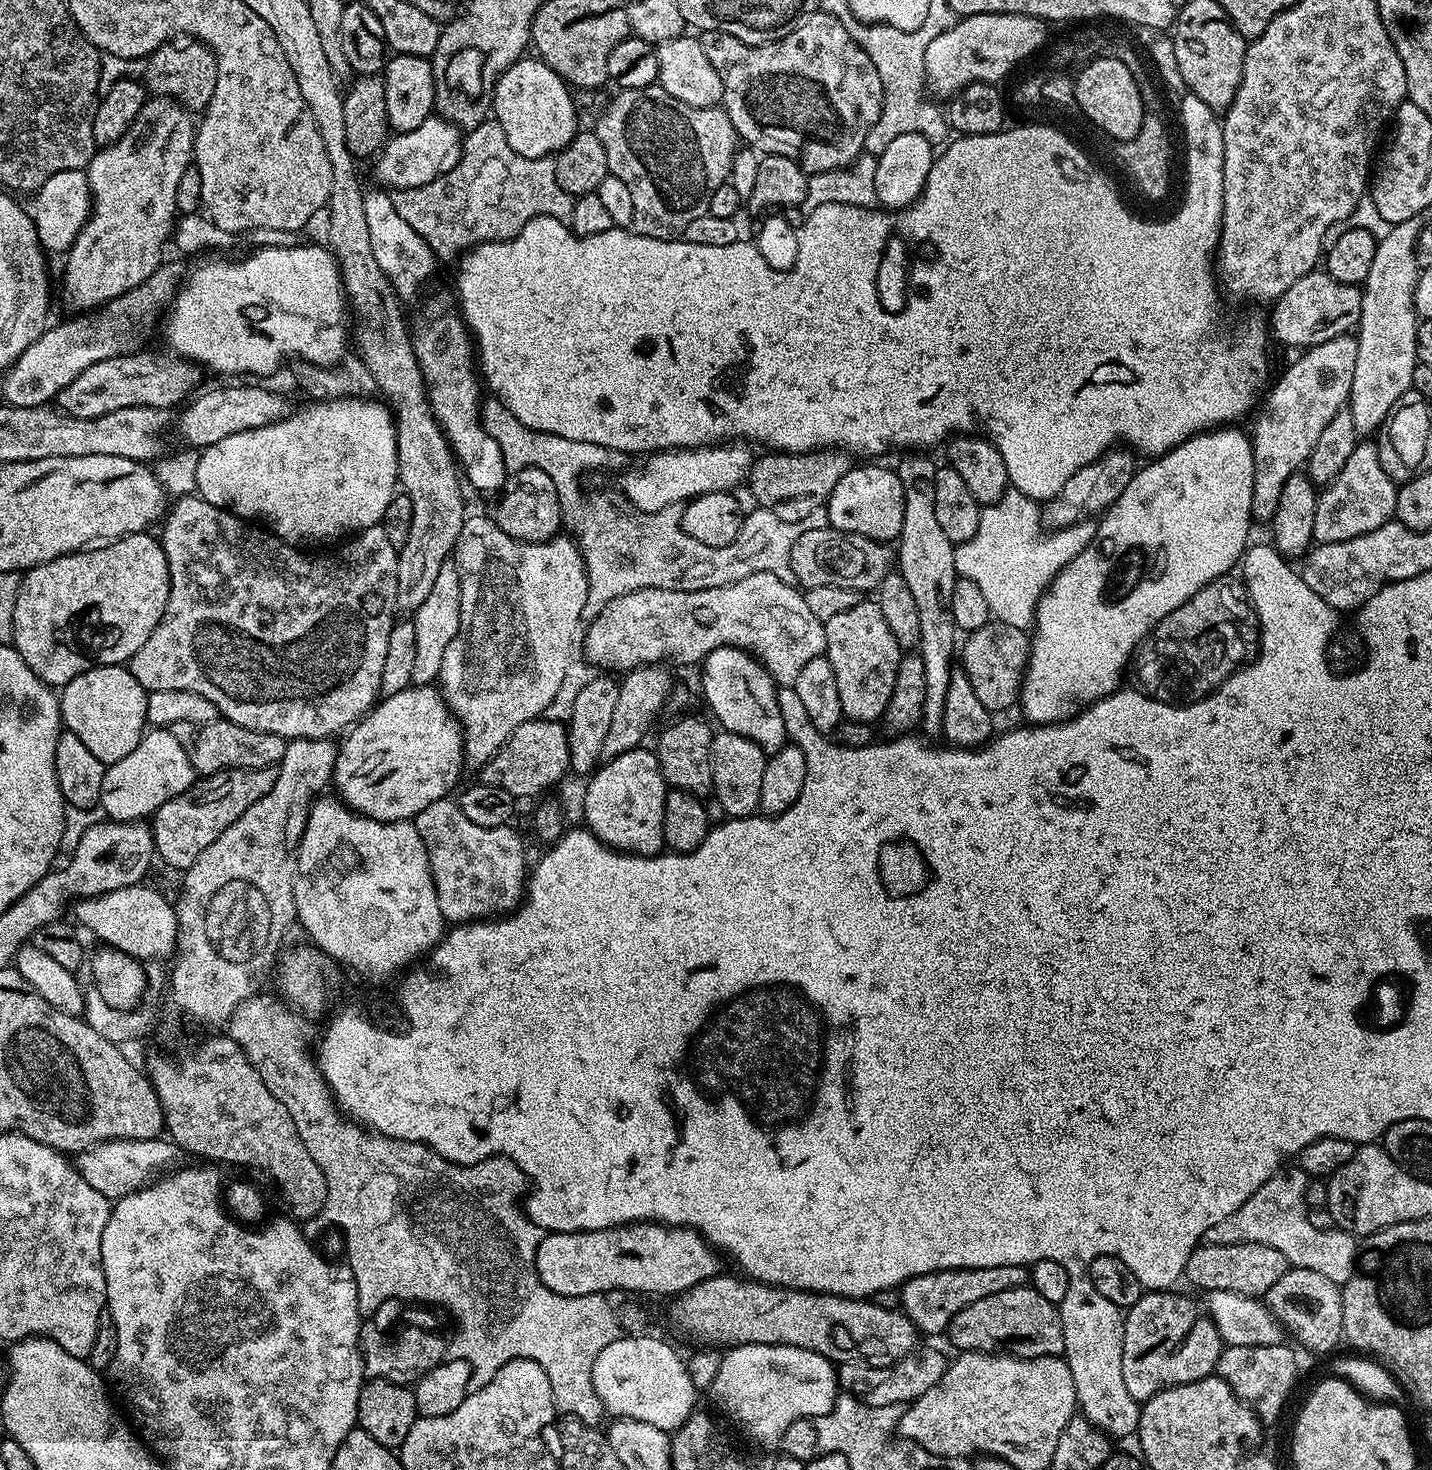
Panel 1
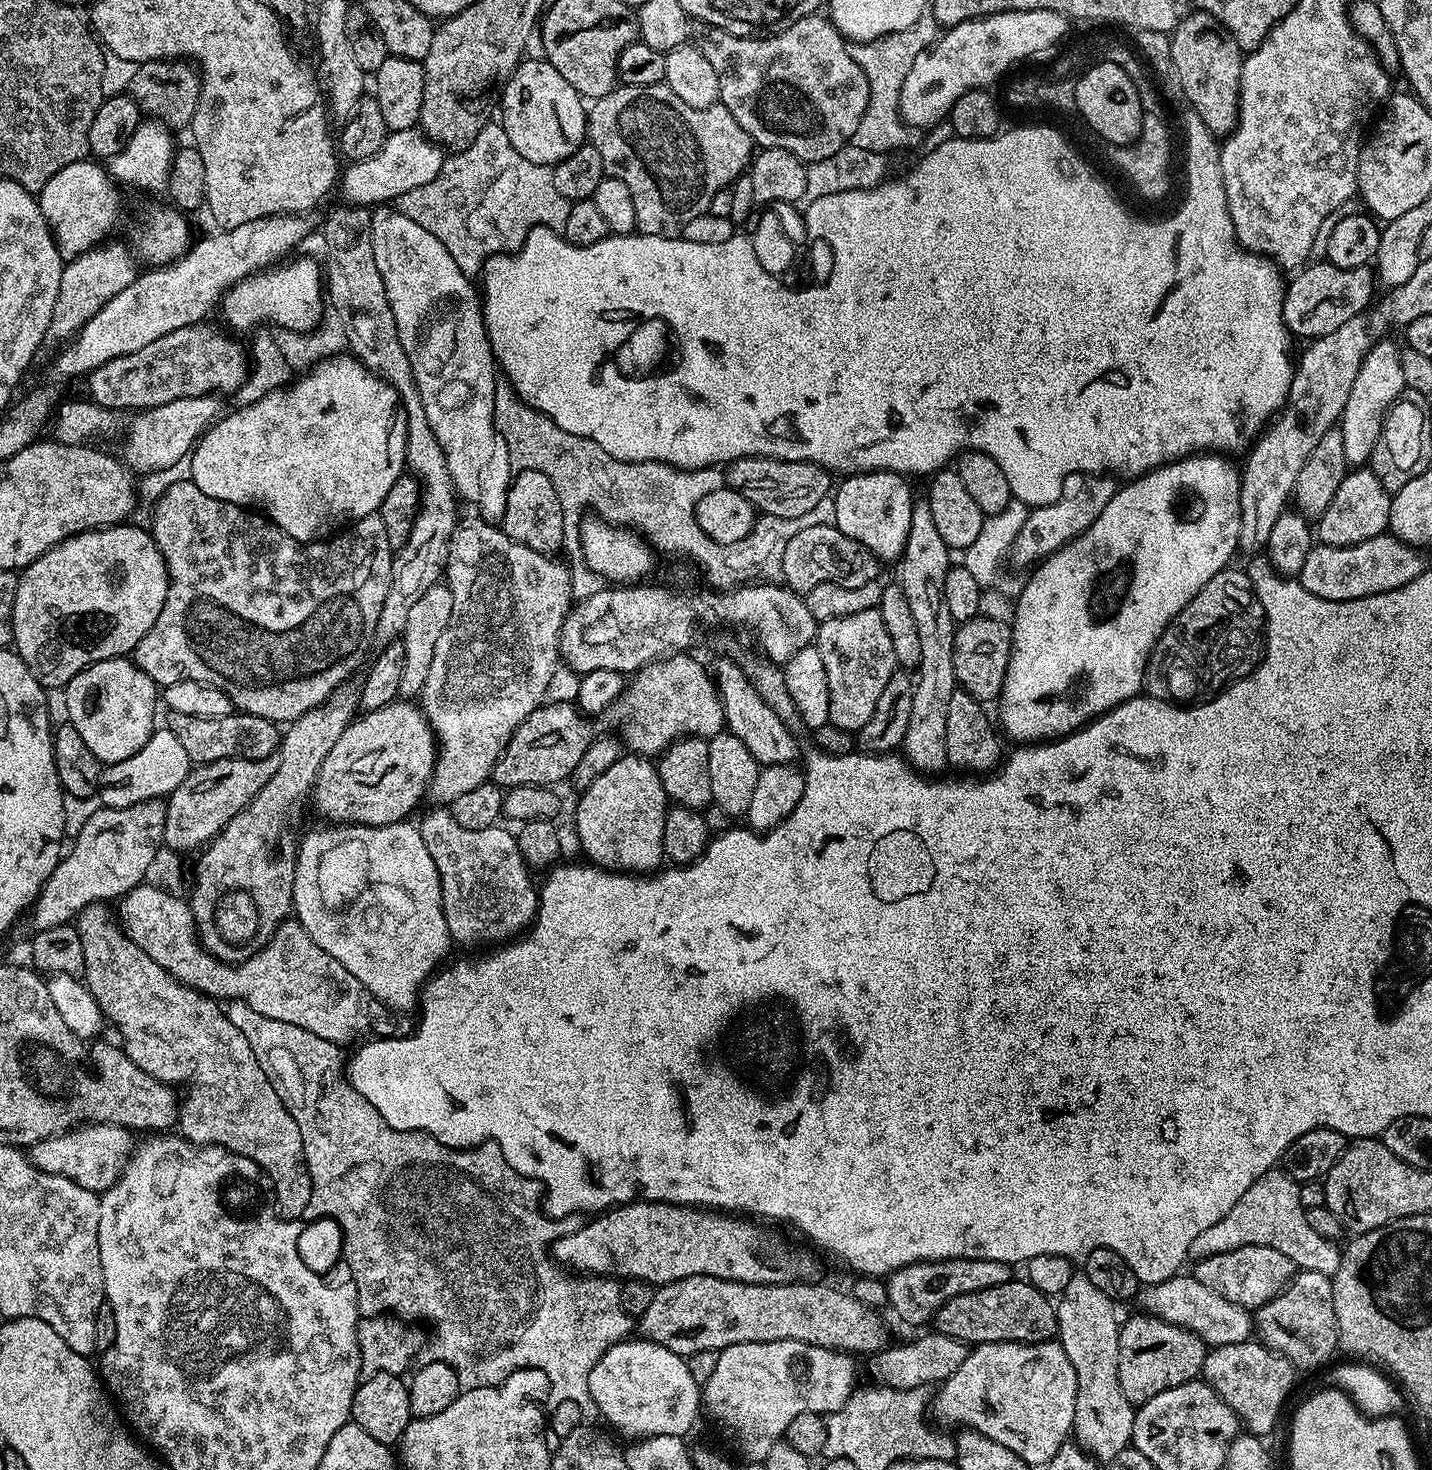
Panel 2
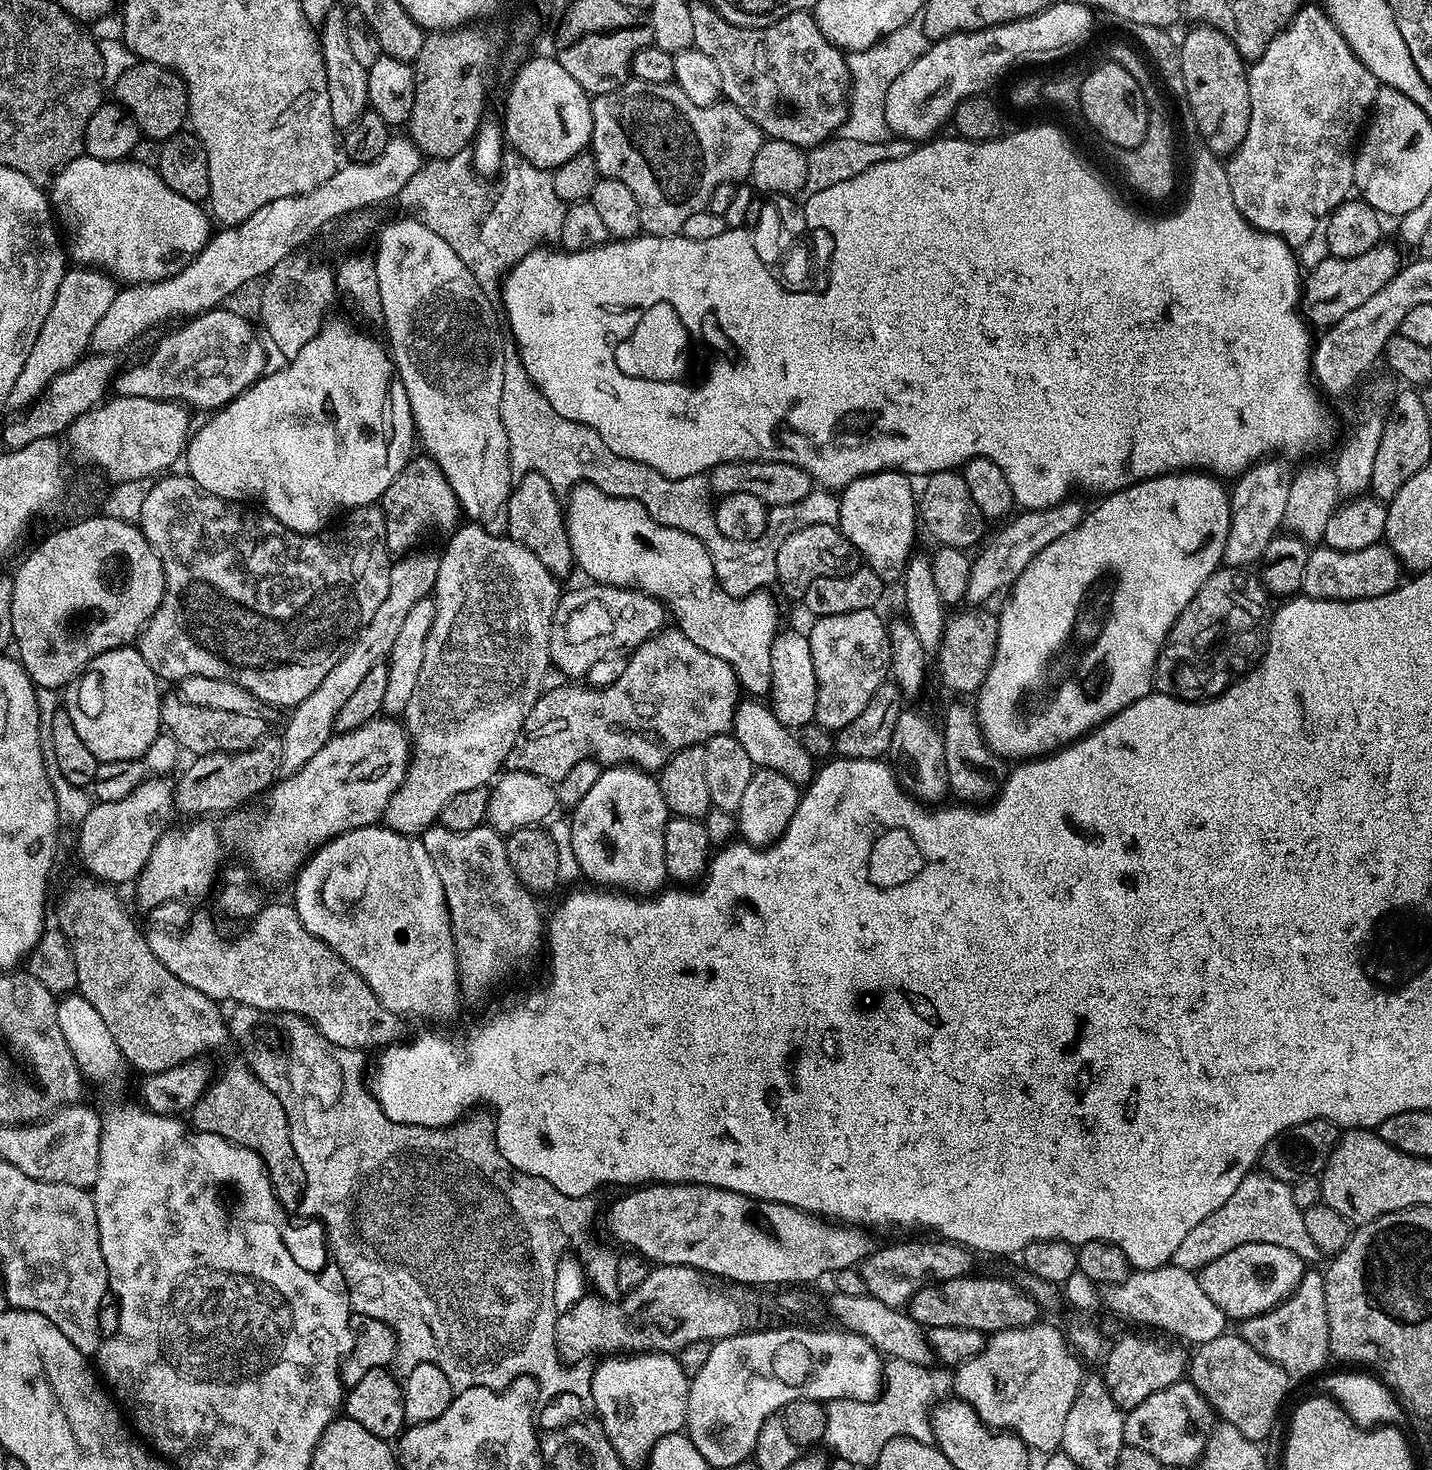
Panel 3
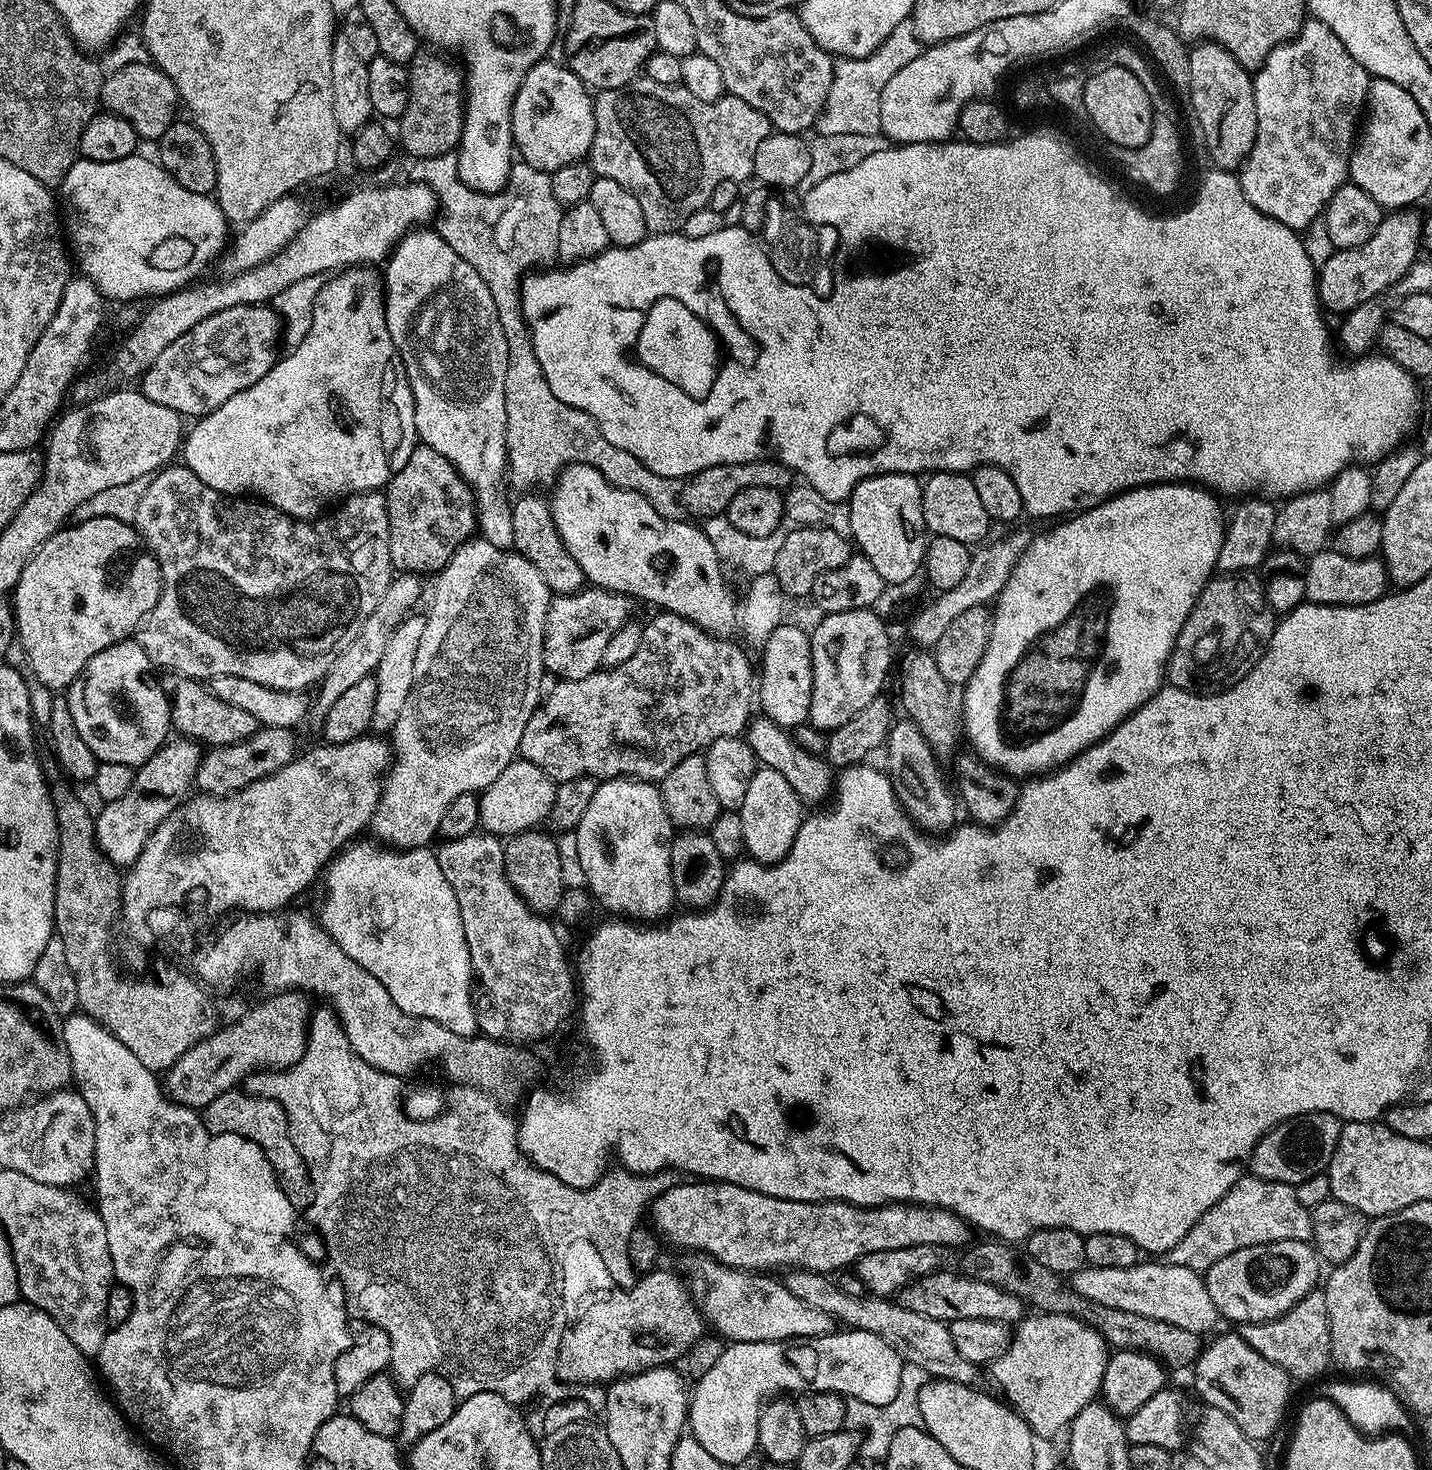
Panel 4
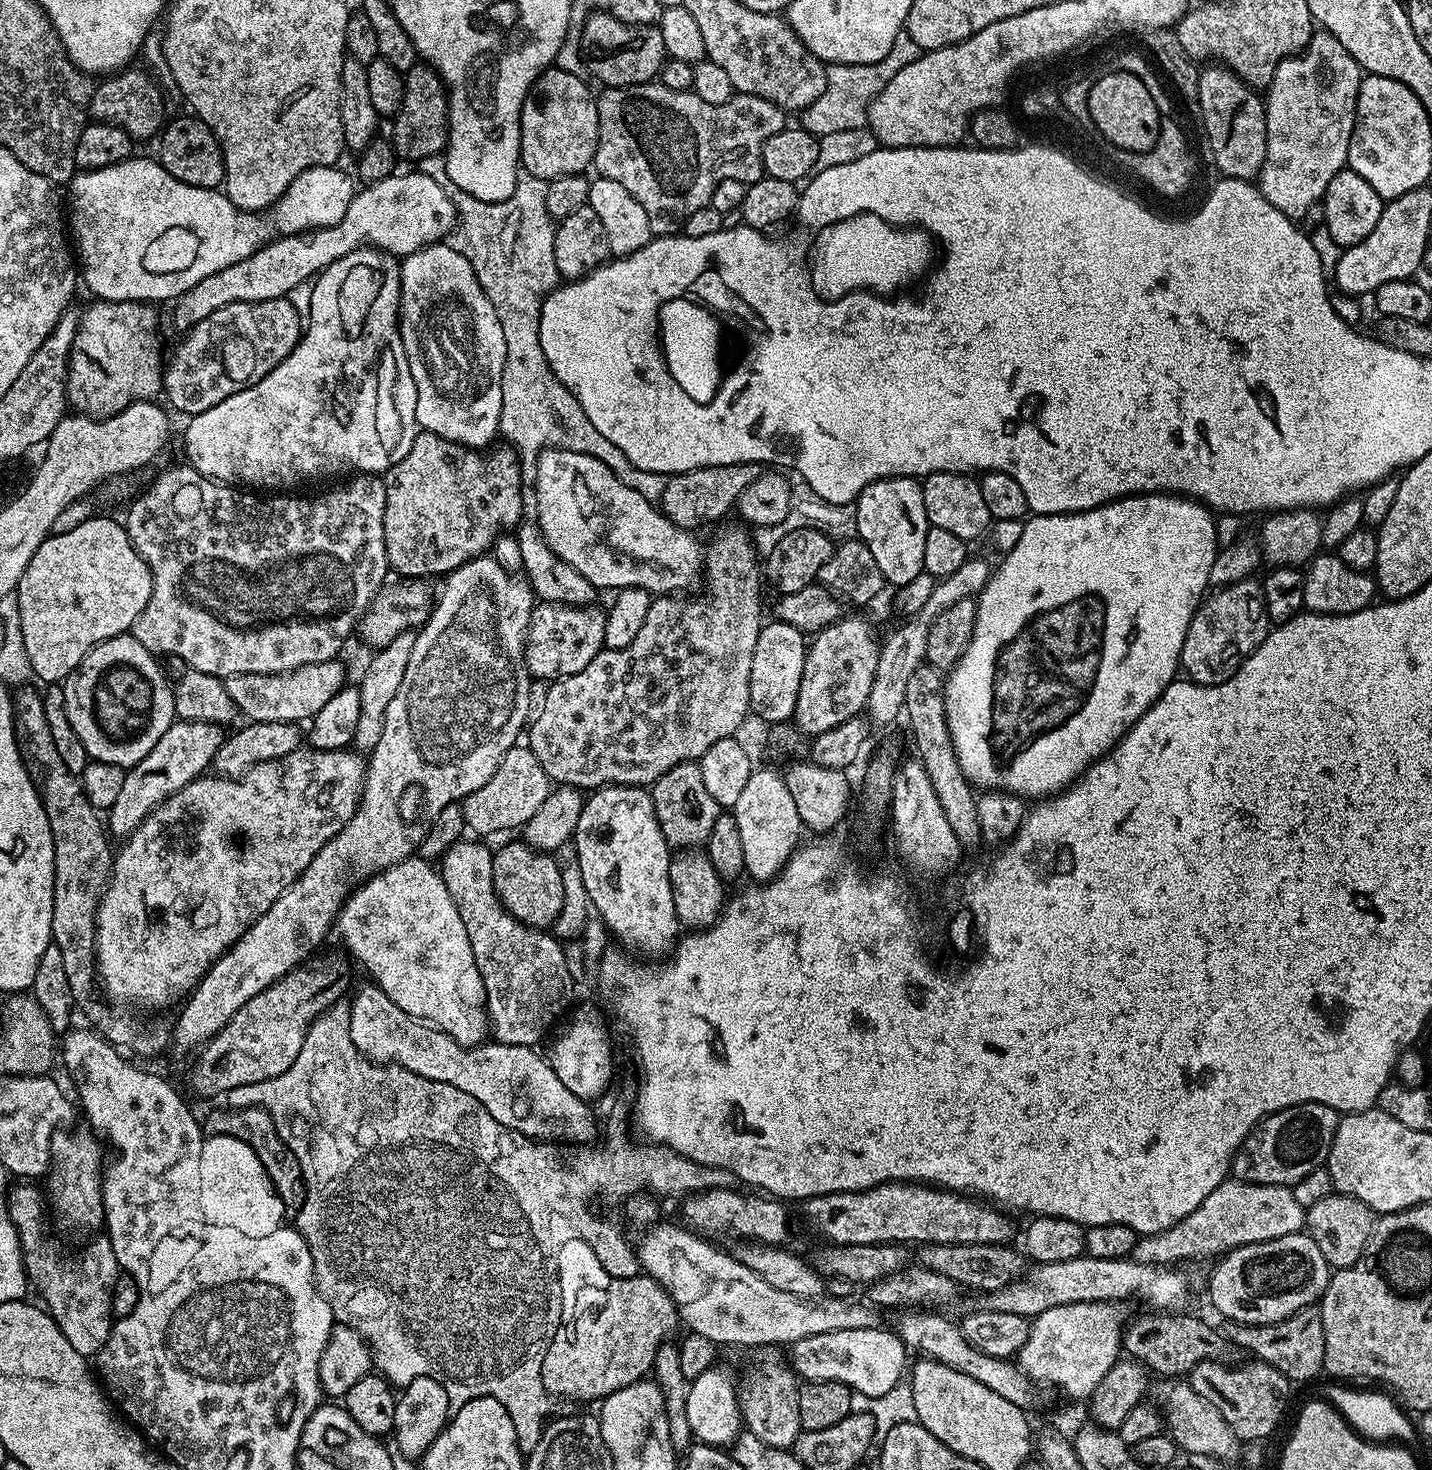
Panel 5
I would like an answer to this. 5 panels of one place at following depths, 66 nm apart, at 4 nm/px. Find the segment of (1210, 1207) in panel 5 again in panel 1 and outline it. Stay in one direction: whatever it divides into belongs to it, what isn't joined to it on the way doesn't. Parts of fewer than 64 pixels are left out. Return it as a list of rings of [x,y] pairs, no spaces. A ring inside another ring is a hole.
[[[1284,1166],[1269,1180],[1262,1182],[1234,1214],[1222,1218],[1206,1230],[1204,1240],[1210,1244],[1261,1244],[1278,1250],[1293,1268],[1314,1270],[1330,1278],[1330,1282],[1343,1285],[1352,1277],[1358,1259],[1358,1240],[1350,1232],[1338,1227],[1330,1230],[1314,1230],[1308,1217],[1306,1186],[1310,1177],[1298,1166]],[[1292,1167],[1292,1168],[1288,1168]]]

